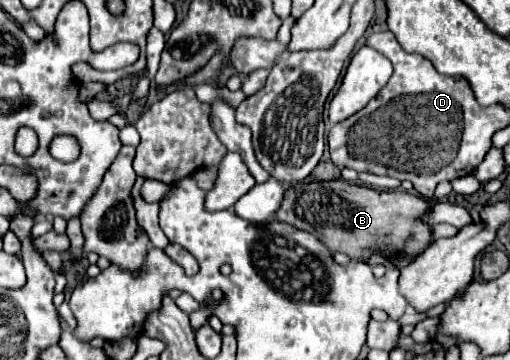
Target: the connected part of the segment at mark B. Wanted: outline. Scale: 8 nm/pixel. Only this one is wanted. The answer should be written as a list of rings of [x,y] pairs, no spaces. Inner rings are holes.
[[[346,180],[298,182],[284,192],[276,220],[314,234],[332,252],[348,254],[352,260],[368,258],[374,252],[420,254],[430,244],[430,228],[420,222],[428,202],[404,190],[374,190]]]

